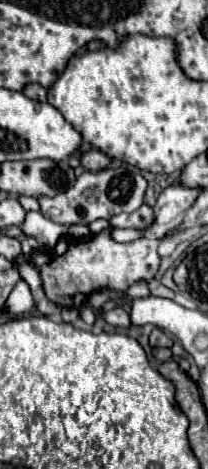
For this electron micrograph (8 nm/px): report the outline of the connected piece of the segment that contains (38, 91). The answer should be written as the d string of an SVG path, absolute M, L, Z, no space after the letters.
M28 83L28 85L22 89L22 93L24 93L26 97L36 99L36 101L46 101L46 89L44 89L42 85L38 85L38 83Z

